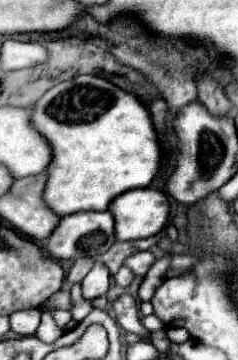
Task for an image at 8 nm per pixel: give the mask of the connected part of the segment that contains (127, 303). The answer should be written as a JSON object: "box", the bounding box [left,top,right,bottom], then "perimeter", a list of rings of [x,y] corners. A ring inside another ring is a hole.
{"box":[114,294,150,338],"perimeter":[[[124,294],[124,302],[118,300],[118,304],[114,304],[116,310],[120,310],[124,306],[124,312],[116,312],[116,320],[118,324],[126,330],[126,332],[132,332],[132,334],[138,334],[142,338],[148,338],[150,332],[140,324],[140,316],[138,316],[138,306],[136,306],[136,300],[130,296],[130,294]]]}

